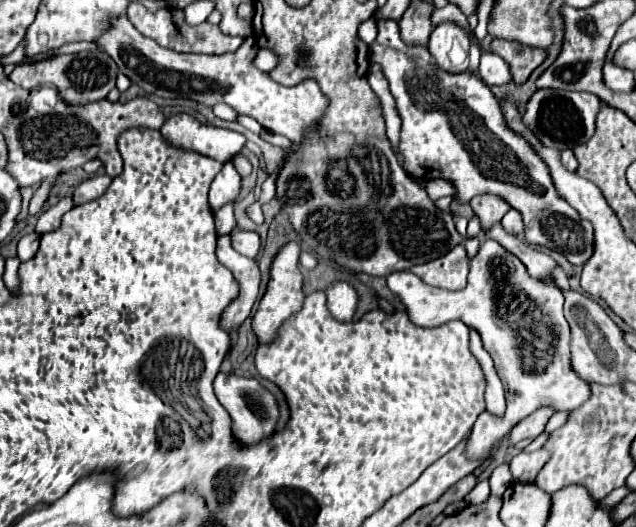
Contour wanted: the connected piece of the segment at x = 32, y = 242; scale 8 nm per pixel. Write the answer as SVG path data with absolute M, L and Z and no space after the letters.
M30 233L20 239L17 244L17 257L21 262L25 262L36 254L39 248L40 236L36 233Z

